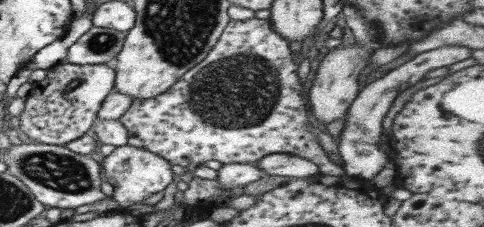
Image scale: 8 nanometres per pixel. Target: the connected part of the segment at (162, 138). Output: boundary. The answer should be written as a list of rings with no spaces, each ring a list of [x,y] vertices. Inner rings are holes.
[[[254,17],[245,21],[229,20],[207,55],[169,89],[155,97],[133,99],[116,119],[126,131],[126,144],[150,151],[166,159],[170,165],[181,167],[189,163],[201,165],[211,159],[221,164],[253,164],[263,156],[284,153],[311,160],[321,174],[342,176],[345,173],[342,166],[328,159],[318,145],[317,135],[307,130],[307,125],[314,123],[301,97],[303,83],[299,82],[295,72],[297,65],[293,62],[288,41],[277,35],[269,25],[267,19]]]

